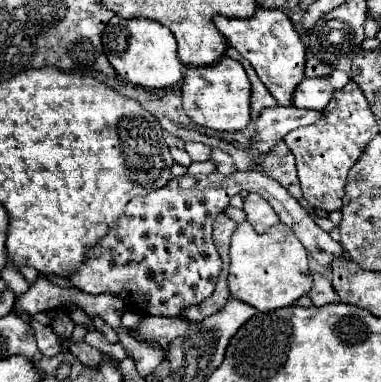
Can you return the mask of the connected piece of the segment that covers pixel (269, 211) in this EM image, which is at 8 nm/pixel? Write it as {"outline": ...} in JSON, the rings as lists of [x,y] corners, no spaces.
{"outline":[[[247,194],[243,210],[247,212],[247,220],[251,222],[251,226],[259,234],[267,232],[271,226],[281,222],[279,216],[275,214],[275,210],[269,206],[269,202],[263,196],[259,196],[259,194]]]}

